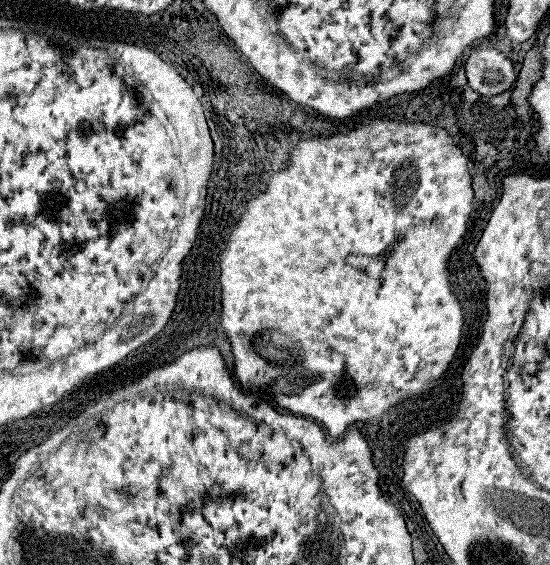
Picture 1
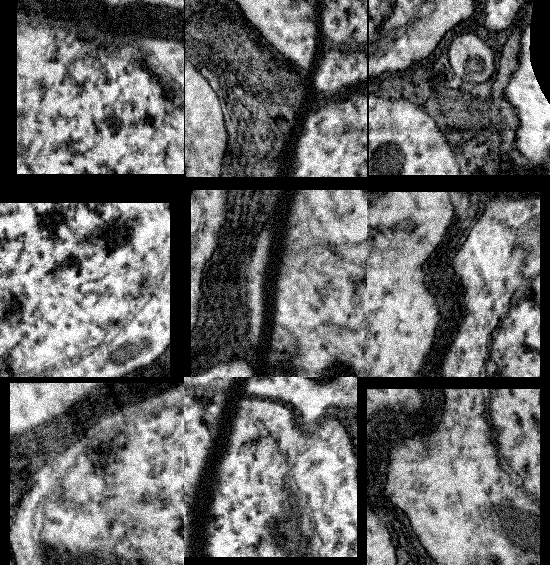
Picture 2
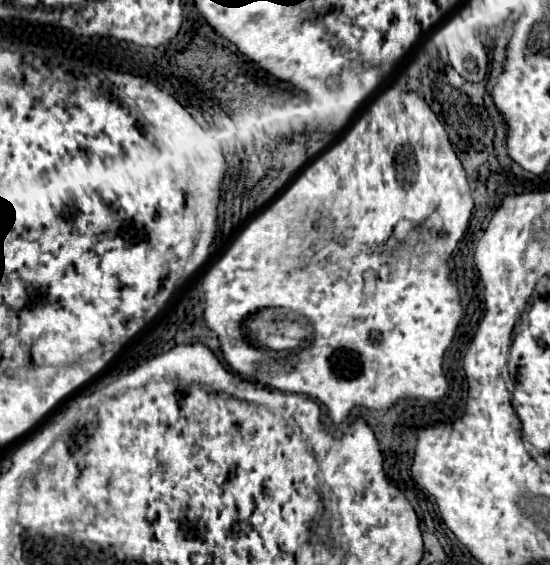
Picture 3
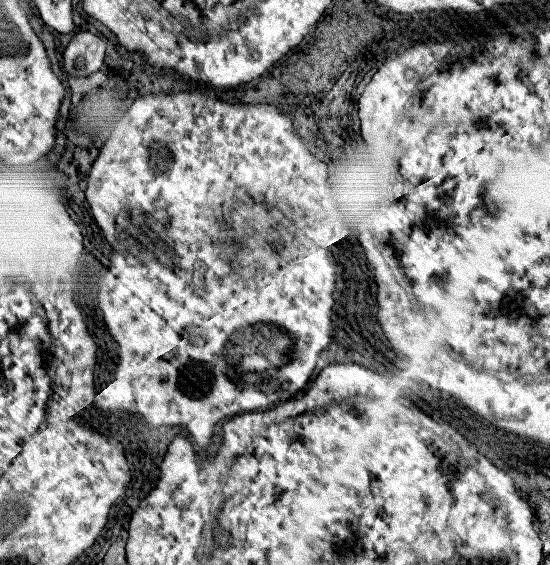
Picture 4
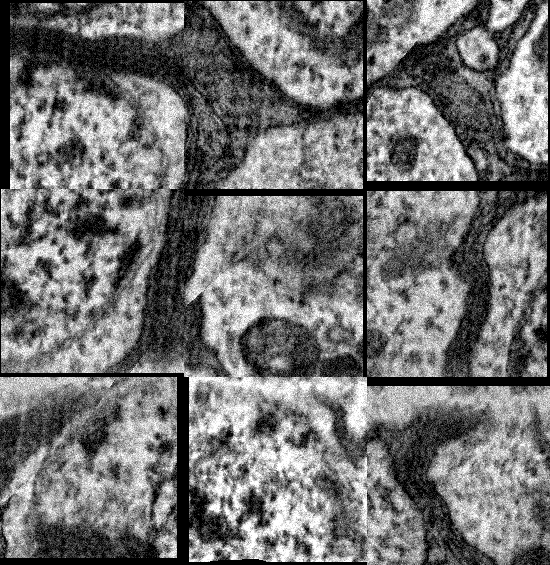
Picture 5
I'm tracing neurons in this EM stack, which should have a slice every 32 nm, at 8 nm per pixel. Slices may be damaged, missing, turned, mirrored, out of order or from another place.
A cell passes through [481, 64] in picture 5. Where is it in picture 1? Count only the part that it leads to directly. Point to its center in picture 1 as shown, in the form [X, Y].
[491, 75]

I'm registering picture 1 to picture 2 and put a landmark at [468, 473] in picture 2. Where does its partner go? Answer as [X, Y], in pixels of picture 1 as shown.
[481, 462]

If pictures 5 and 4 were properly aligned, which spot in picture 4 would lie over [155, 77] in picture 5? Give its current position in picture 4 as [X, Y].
[404, 52]

